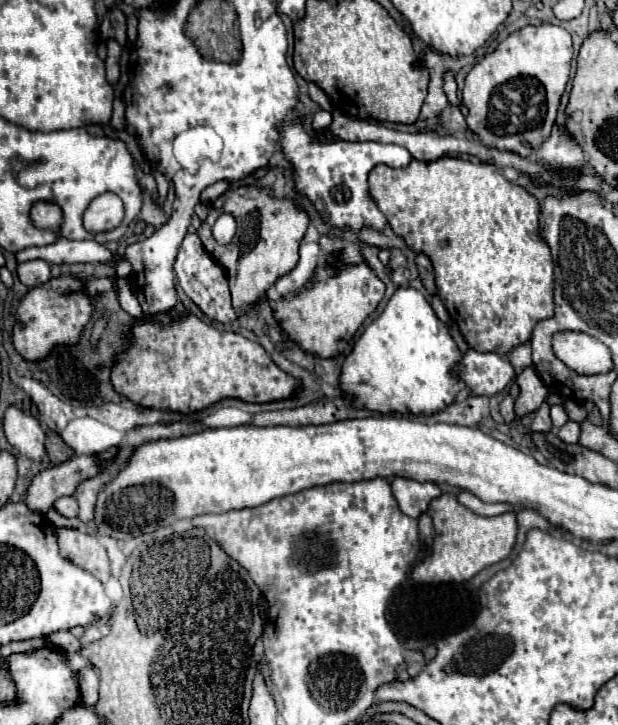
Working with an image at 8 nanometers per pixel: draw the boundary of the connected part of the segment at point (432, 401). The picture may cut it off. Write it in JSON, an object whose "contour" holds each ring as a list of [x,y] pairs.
{"contour":[[[398,288],[396,294],[386,304],[384,312],[362,332],[362,336],[356,340],[354,350],[348,354],[342,376],[340,376],[340,388],[348,394],[354,394],[354,406],[356,408],[368,408],[374,412],[400,412],[400,414],[422,414],[430,416],[434,412],[440,412],[452,400],[458,396],[458,392],[466,390],[462,378],[454,376],[452,370],[460,364],[462,352],[458,350],[454,338],[450,336],[446,324],[438,320],[436,312],[432,310],[430,302],[424,298],[424,294],[416,288]]]}

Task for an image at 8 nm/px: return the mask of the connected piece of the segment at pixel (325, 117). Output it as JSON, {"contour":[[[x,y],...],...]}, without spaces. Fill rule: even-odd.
{"contour":[[[320,110],[320,112],[316,112],[316,116],[312,120],[312,130],[322,132],[322,130],[326,130],[330,126],[330,122],[332,122],[332,114],[326,112],[326,110]]]}

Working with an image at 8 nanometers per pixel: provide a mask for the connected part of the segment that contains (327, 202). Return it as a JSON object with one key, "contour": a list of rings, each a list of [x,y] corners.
{"contour":[[[290,122],[282,126],[280,146],[286,158],[294,164],[296,188],[304,196],[308,196],[324,220],[336,224],[338,228],[350,226],[354,232],[363,226],[372,226],[374,230],[382,231],[386,228],[386,216],[380,212],[376,202],[368,192],[368,174],[374,166],[400,166],[406,168],[410,162],[410,152],[396,144],[382,144],[382,142],[330,142],[324,144],[320,140],[326,134],[308,134],[302,128],[302,122]]]}

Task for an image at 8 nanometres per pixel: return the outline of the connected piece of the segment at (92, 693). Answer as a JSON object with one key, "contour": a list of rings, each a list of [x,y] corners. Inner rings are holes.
{"contour":[[[92,666],[84,668],[78,674],[78,680],[80,680],[80,692],[82,692],[86,706],[92,706],[98,700],[98,674],[96,674],[96,670]]]}

